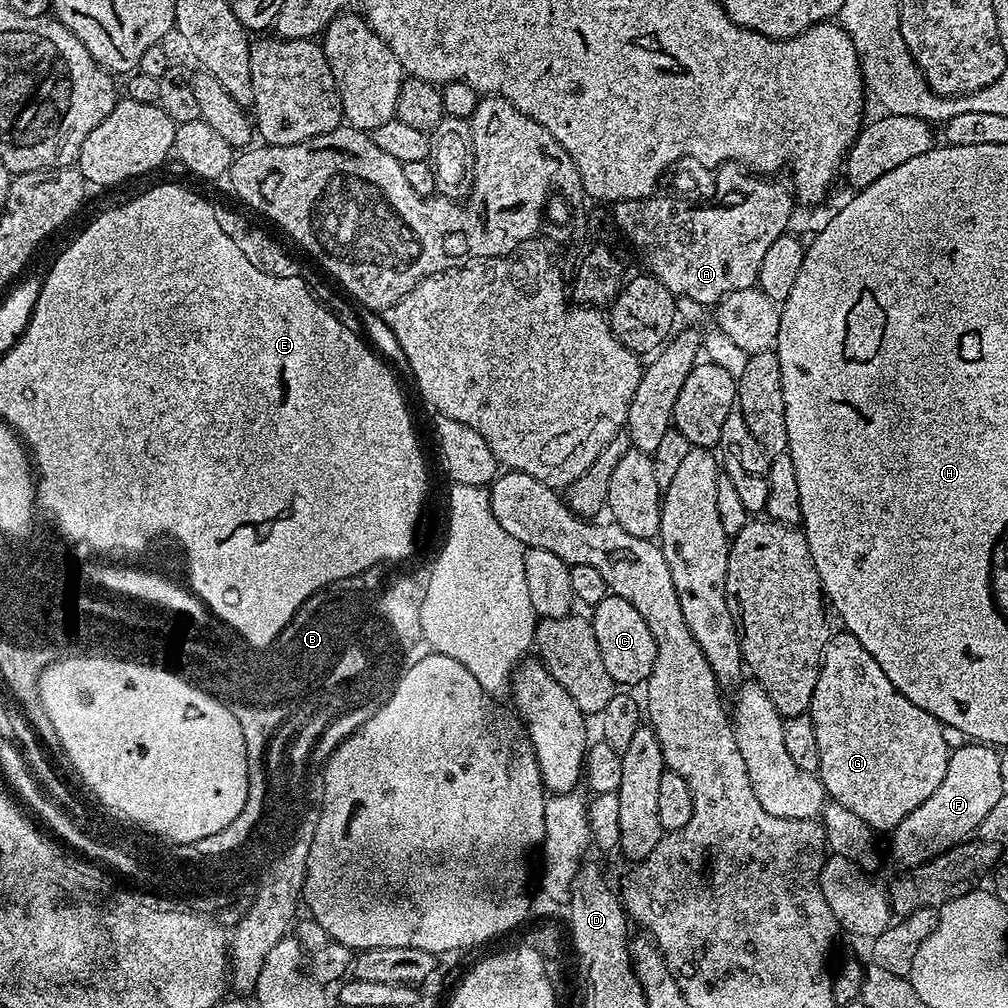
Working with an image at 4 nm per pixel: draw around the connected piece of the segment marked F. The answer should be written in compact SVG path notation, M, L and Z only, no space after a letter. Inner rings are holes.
M964 742L961 748L953 747L948 757L946 778L938 790L918 806L891 833L892 856L904 867L911 870L925 860L940 855L955 844L963 844L979 829L982 818L994 810L998 798L1006 795L1002 782L1002 769L998 767L1000 752L995 747L979 742Z

